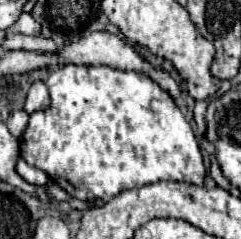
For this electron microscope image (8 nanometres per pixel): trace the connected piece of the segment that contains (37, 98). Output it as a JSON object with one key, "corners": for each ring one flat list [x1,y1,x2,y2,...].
{"corners":[[35,81,27,93,27,101,25,101,25,111,31,115,35,111,45,111,51,105,49,99,49,91,45,87,43,81]]}

